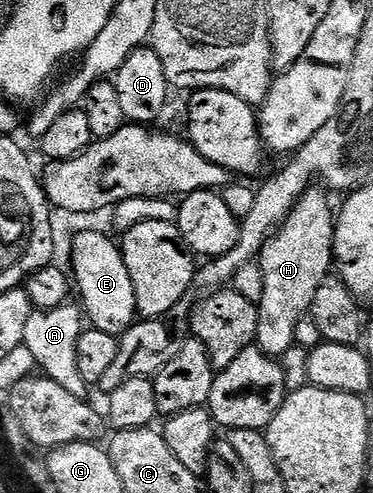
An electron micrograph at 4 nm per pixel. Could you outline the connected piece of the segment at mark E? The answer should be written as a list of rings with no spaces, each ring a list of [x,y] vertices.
[[[99,231],[81,232],[71,243],[69,271],[77,295],[83,298],[82,310],[94,330],[118,337],[136,322],[133,277],[129,277],[129,269],[125,269],[123,252],[116,240],[114,243],[109,236],[102,235]]]

